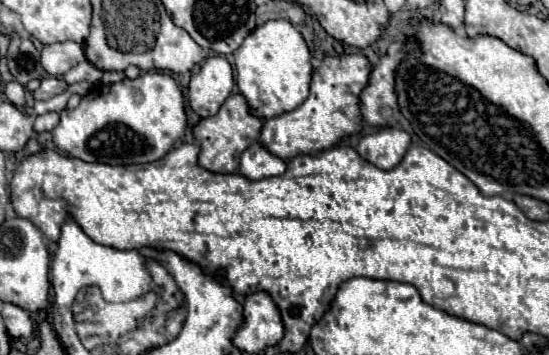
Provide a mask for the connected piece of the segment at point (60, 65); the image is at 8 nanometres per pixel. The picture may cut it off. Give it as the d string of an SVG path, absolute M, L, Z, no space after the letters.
M73 41L51 43L51 45L43 45L41 49L41 65L49 75L61 77L81 61L85 61L83 45Z

